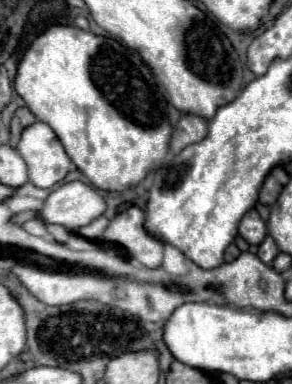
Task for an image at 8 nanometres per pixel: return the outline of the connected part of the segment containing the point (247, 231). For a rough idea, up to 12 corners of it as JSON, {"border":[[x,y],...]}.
{"border":[[256,209],[242,217],[240,233],[250,245],[266,237],[266,223]]}

